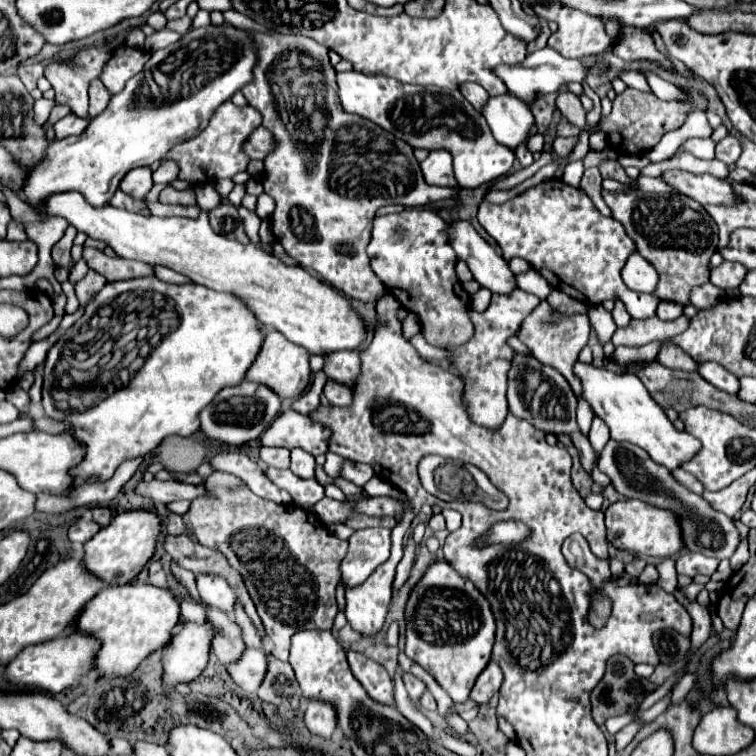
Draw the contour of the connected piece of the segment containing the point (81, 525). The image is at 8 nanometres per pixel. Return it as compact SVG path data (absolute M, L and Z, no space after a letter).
M79 519L75 525L71 525L69 529L69 539L73 543L85 543L89 541L101 527L95 523L95 521L85 521L85 519Z

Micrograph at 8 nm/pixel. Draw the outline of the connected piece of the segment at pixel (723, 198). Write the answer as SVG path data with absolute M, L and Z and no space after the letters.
M665 171L663 181L677 193L683 193L701 205L733 203L731 185L713 175L695 175L689 171Z

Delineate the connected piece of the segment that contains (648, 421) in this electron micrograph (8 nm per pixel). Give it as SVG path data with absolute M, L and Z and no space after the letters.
M575 361L573 365L575 377L581 381L583 393L581 397L593 407L593 411L609 425L611 439L615 441L629 441L641 449L645 449L651 459L667 469L681 467L687 459L699 451L699 441L685 431L677 431L673 423L667 419L663 409L651 399L645 385L639 381L639 377L625 373L613 373L605 367L595 367L593 363L581 363Z

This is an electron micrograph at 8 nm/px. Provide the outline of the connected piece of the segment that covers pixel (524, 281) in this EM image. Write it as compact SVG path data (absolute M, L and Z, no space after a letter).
M529 269L527 273L517 273L515 281L517 281L519 289L523 289L527 293L533 293L539 299L545 299L551 293L551 285L535 269Z

